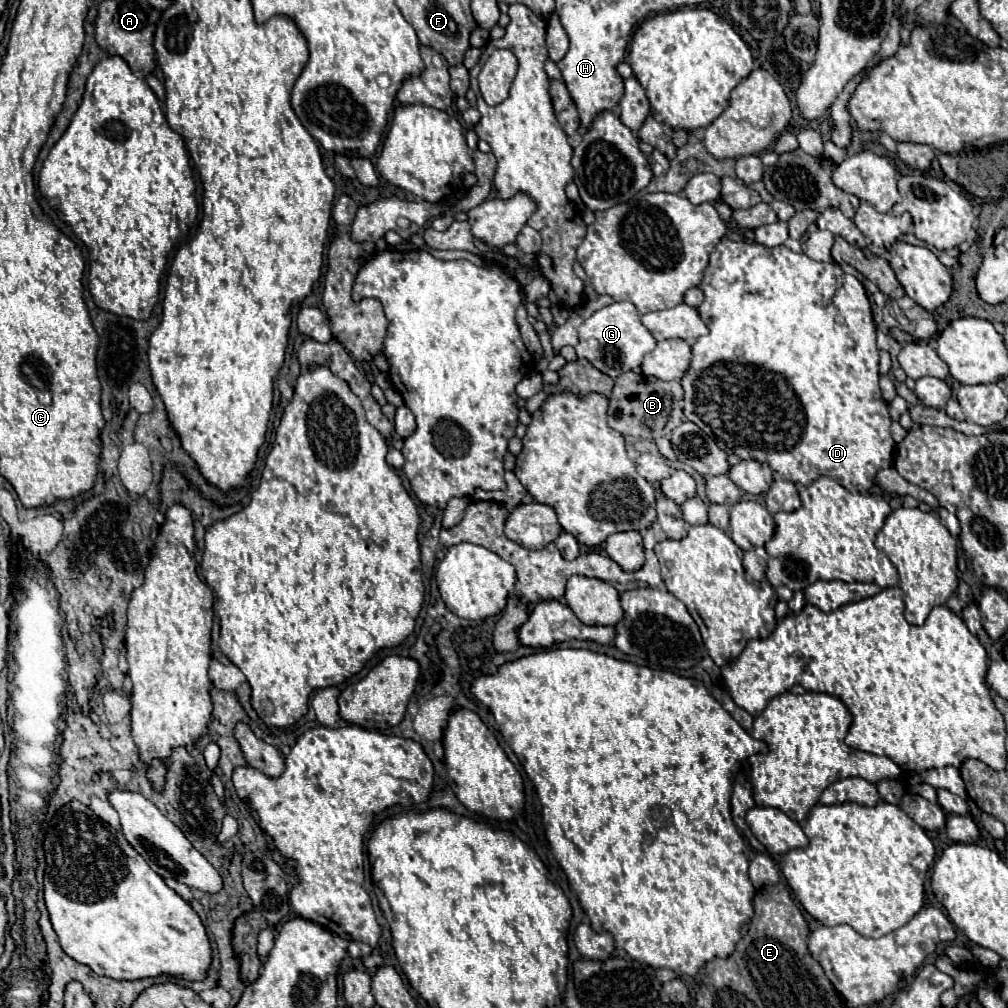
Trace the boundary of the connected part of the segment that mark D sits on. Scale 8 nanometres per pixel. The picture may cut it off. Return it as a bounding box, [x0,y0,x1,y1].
[682,238,896,494]

